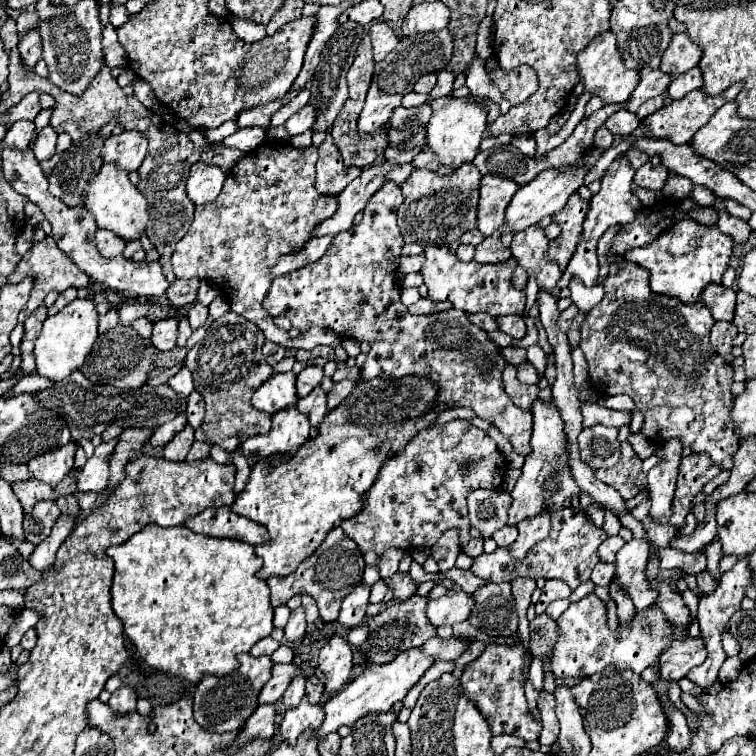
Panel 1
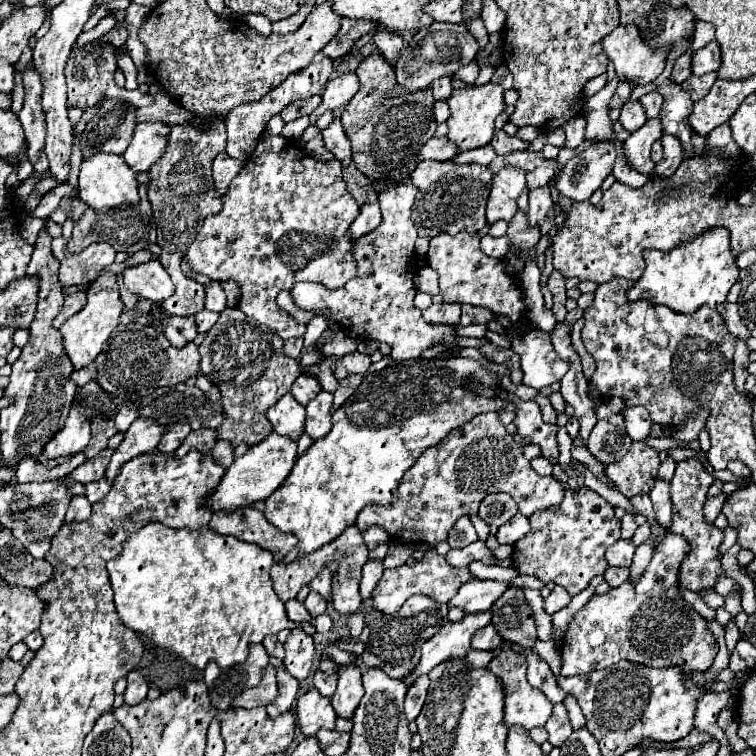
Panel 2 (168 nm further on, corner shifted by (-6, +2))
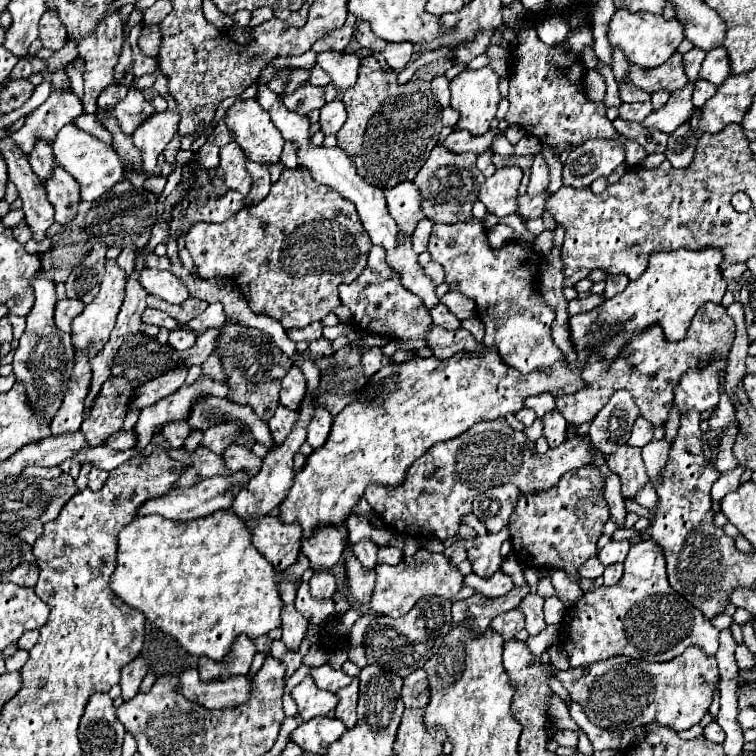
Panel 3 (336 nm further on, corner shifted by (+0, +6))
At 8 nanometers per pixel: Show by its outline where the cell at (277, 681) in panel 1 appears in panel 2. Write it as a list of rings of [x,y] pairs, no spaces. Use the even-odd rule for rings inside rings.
[[[272,664],[266,668],[266,674],[262,676],[262,682],[256,688],[244,690],[238,696],[238,702],[234,702],[234,706],[242,706],[242,708],[258,708],[258,706],[268,706],[270,702],[276,700],[280,690],[278,684],[278,668],[274,668]]]

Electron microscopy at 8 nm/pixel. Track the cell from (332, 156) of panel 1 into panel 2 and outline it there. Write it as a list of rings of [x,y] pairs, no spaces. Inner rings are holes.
[[[336,118],[326,130],[322,130],[322,138],[326,148],[336,156],[336,160],[340,160],[340,164],[350,166],[352,156],[350,156],[350,140],[346,138],[340,118]]]

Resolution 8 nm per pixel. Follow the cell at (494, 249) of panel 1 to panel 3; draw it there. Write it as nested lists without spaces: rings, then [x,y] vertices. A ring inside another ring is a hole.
[[[544,190],[536,196],[520,196],[518,198],[518,212],[524,220],[530,220],[530,218],[536,218],[536,216],[542,216],[544,212],[544,206],[546,206],[546,200],[552,196],[552,192]]]

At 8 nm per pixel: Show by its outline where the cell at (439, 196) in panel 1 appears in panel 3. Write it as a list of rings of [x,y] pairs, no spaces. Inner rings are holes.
[[[436,146],[426,160],[426,164],[420,168],[414,184],[420,190],[422,196],[422,210],[428,220],[432,222],[462,222],[472,216],[472,204],[478,200],[480,184],[486,180],[484,174],[476,166],[478,154],[472,152],[450,152],[444,146]]]

